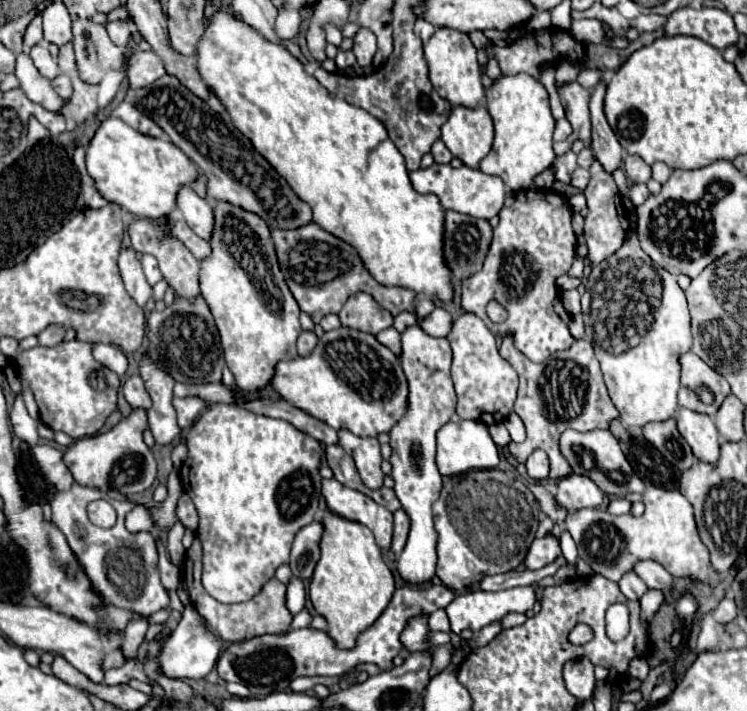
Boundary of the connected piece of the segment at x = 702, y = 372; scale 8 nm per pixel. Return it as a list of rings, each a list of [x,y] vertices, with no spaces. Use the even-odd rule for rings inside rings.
[[[685,352],[679,356],[681,364],[681,390],[679,404],[713,416],[721,402],[729,396],[727,380],[709,368],[697,354]]]

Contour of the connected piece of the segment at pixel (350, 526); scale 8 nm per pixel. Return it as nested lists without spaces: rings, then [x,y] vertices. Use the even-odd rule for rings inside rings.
[[[327,514],[323,518],[323,526],[325,534],[321,538],[321,558],[311,578],[309,598],[315,612],[327,620],[327,634],[335,646],[351,650],[357,644],[357,636],[365,632],[387,608],[395,582],[369,528],[337,518],[335,514]]]

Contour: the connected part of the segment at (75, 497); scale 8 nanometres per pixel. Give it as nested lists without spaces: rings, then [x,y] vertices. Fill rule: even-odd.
[[[75,482],[67,492],[57,492],[51,498],[51,510],[53,510],[51,522],[57,524],[59,530],[65,534],[71,550],[77,554],[77,558],[83,564],[95,590],[107,602],[121,606],[121,608],[127,608],[127,610],[133,610],[135,614],[143,614],[143,616],[149,616],[149,614],[169,606],[169,594],[159,582],[157,548],[155,548],[153,536],[149,532],[133,534],[125,528],[125,516],[131,510],[131,502],[113,500],[113,498],[109,498],[107,492],[103,492],[99,488],[81,486]],[[99,498],[107,500],[117,510],[117,524],[109,530],[97,528],[87,518],[87,504],[91,500],[99,500]],[[109,564],[113,564],[111,572],[109,572]],[[115,564],[119,564],[117,570],[115,570]],[[109,574],[123,574],[123,584],[113,582]]]

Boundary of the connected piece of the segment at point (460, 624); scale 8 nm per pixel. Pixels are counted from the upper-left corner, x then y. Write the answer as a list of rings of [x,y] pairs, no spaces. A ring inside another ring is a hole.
[[[533,586],[509,588],[499,592],[465,592],[459,594],[447,608],[451,630],[459,634],[469,628],[479,632],[483,626],[501,620],[509,612],[527,612],[533,608],[537,596]]]

